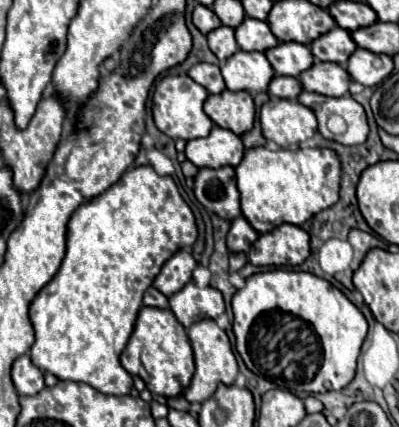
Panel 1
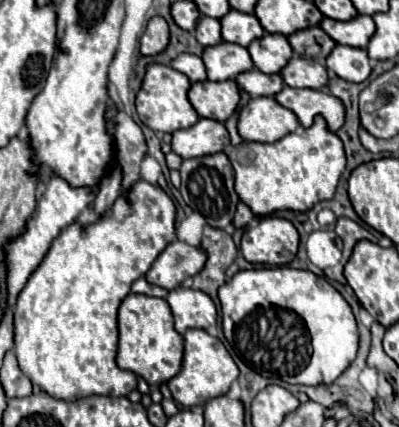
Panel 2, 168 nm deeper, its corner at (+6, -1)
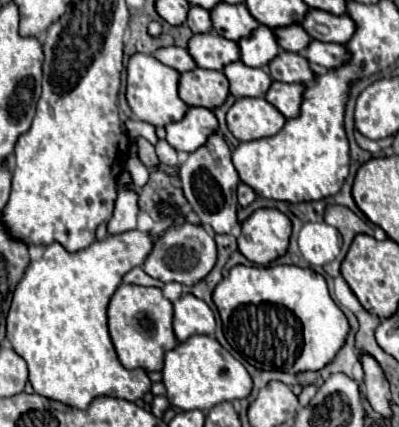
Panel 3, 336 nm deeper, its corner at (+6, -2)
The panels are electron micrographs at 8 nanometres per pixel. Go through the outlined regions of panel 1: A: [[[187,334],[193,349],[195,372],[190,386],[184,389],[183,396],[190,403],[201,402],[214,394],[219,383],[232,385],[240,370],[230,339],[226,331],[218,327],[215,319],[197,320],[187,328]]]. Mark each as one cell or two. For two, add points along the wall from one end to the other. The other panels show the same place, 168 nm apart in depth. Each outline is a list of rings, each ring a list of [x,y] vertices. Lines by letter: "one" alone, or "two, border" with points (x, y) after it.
A: one

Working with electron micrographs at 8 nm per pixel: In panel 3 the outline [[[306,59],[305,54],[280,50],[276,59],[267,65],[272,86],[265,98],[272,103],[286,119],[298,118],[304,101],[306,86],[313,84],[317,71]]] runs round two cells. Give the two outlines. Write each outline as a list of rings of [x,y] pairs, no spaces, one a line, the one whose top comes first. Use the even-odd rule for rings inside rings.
[[[280,50],[278,57],[267,65],[273,81],[300,83],[304,86],[315,82],[317,71],[314,72],[312,69],[316,70],[304,53],[291,53],[284,50]]]
[[[273,81],[265,98],[272,103],[286,119],[298,118],[304,101],[306,86],[300,83]]]

